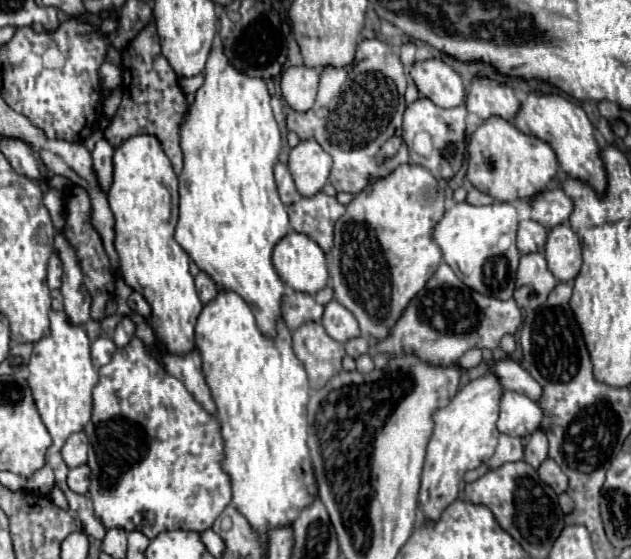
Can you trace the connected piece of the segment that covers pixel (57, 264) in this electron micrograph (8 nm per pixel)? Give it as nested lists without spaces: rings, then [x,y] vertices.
[[[52,253],[50,263],[48,263],[48,287],[50,289],[60,289],[62,285],[62,261],[58,257],[58,253]]]

